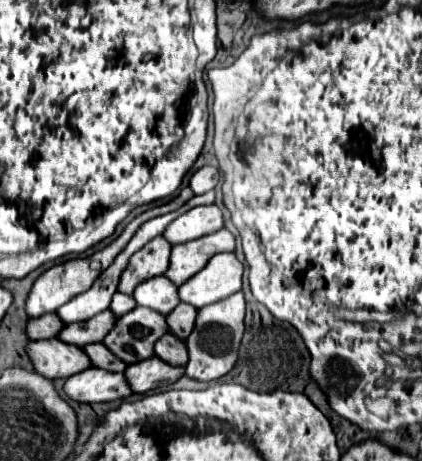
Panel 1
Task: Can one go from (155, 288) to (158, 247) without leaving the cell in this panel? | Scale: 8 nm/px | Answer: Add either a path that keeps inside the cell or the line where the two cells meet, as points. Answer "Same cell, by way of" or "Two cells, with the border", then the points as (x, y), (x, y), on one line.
Two cells, with the border (132, 295), (132, 293), (135, 291), (135, 288), (140, 283), (143, 283), (143, 280), (148, 280), (154, 278), (155, 276), (163, 275)

